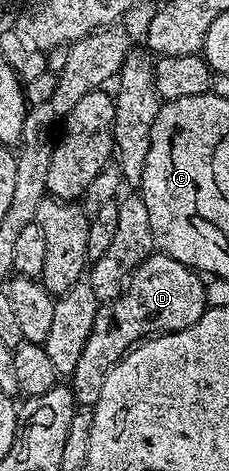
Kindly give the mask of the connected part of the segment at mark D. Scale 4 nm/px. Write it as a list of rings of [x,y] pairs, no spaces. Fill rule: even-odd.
[[[153,253],[141,261],[121,297],[112,303],[102,304],[93,321],[89,341],[85,341],[85,349],[81,349],[81,358],[77,360],[77,369],[73,369],[69,377],[76,404],[83,409],[94,408],[105,386],[105,377],[133,345],[156,335],[189,329],[201,321],[207,309],[207,283],[200,272],[162,253]]]

